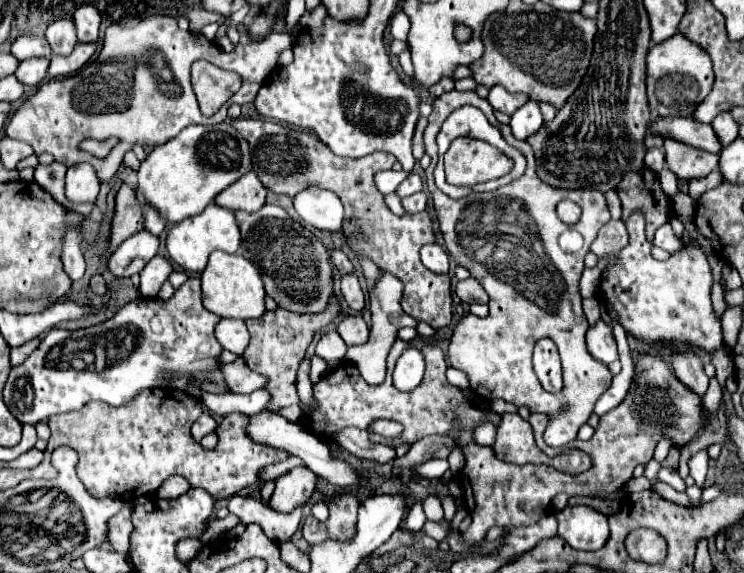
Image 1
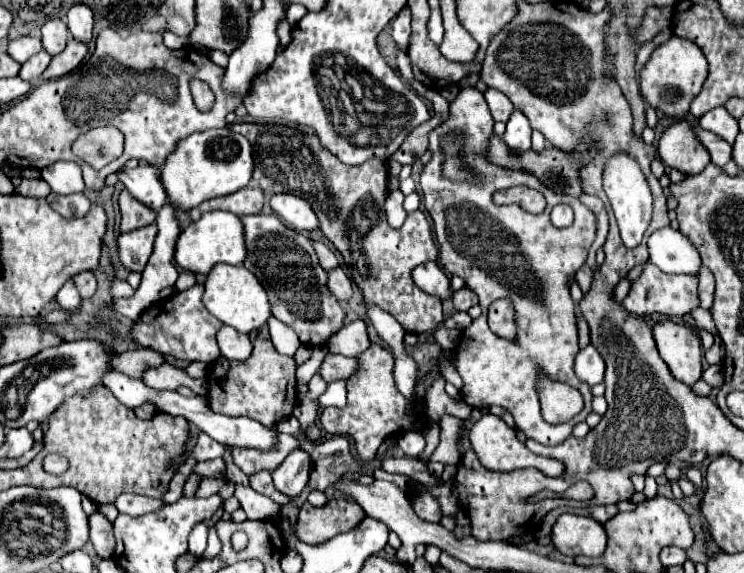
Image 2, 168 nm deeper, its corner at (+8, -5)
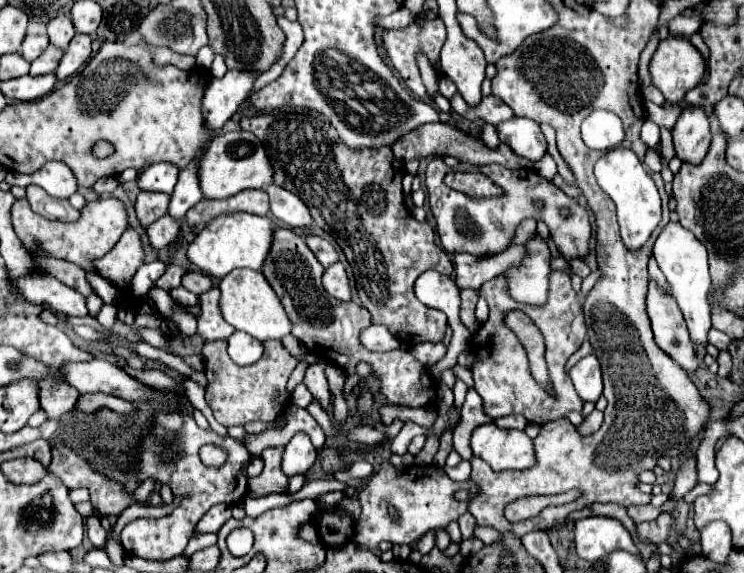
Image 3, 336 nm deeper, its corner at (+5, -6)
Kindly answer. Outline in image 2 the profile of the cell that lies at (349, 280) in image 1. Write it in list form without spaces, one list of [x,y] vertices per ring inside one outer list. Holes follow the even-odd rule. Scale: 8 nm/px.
[[[334,268],[328,272],[328,288],[340,302],[350,300],[352,296],[352,282],[342,268]]]

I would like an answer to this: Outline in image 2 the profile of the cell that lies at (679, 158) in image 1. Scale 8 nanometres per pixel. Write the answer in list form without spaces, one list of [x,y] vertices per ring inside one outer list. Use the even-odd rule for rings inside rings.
[[[676,120],[666,128],[658,142],[658,156],[666,166],[676,168],[686,176],[700,174],[710,162],[710,154],[686,120]]]

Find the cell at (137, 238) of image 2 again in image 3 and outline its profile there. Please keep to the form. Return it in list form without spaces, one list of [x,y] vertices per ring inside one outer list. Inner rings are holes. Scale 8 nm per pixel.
[[[169,215],[157,219],[147,227],[147,237],[155,251],[161,251],[163,247],[167,247],[169,241],[177,239],[177,235],[179,235],[179,223],[173,221]]]

